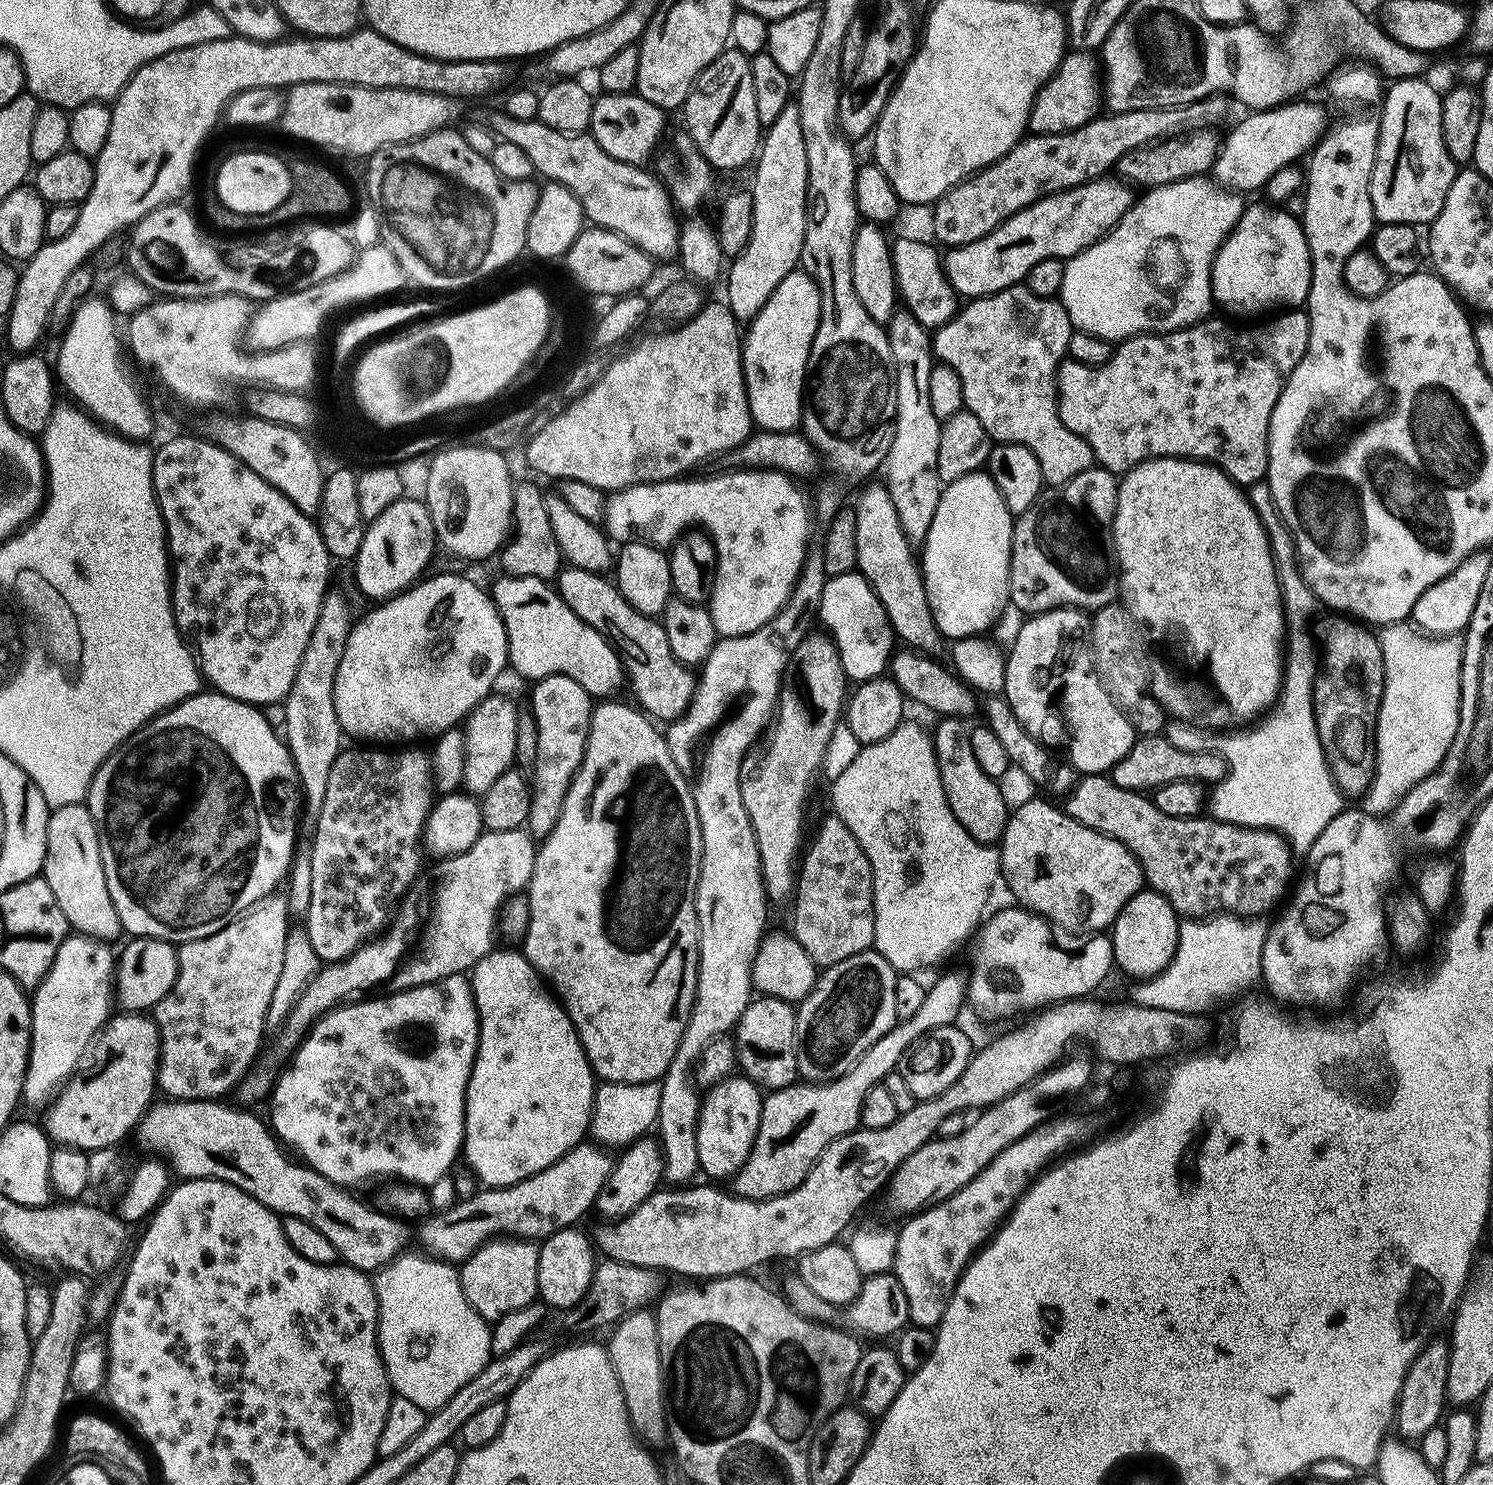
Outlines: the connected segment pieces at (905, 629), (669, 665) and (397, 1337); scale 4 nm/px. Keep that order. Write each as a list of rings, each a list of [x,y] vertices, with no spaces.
[[[879,483],[866,485],[854,501],[858,541],[856,566],[866,582],[870,582],[874,594],[878,594],[892,623],[893,633],[899,639],[901,636],[909,649],[921,654],[936,654],[942,637],[928,605],[921,561],[917,553],[916,556],[912,553],[915,552],[914,545],[906,538],[906,530],[902,530],[902,521],[894,507],[894,498],[888,493],[887,483]]]
[[[571,566],[561,567],[558,591],[566,606],[570,606],[570,610],[574,610],[582,622],[601,632],[620,653],[627,687],[632,687],[631,699],[653,721],[671,722],[687,712],[692,704],[692,696],[696,693],[698,680],[689,665],[674,658],[666,630],[659,619],[634,610],[634,606],[630,606],[630,602],[616,589],[615,583],[607,575],[598,572]]]
[[[401,1251],[399,1256],[385,1264],[374,1276],[378,1302],[376,1342],[380,1345],[380,1357],[384,1360],[388,1381],[392,1383],[392,1391],[395,1393],[386,1414],[386,1426],[382,1426],[382,1434],[376,1447],[380,1456],[394,1454],[394,1450],[401,1449],[408,1440],[408,1432],[418,1431],[426,1419],[426,1412],[420,1408],[443,1408],[493,1357],[492,1328],[489,1321],[483,1320],[464,1297],[459,1271],[451,1263],[419,1251],[408,1251]]]

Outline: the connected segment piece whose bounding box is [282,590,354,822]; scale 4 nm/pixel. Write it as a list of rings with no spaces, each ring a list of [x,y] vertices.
[[[329,590],[324,596],[322,610],[314,626],[314,634],[310,636],[306,654],[300,663],[294,686],[282,704],[282,736],[300,775],[303,815],[309,816],[308,820],[312,822],[322,814],[322,798],[326,798],[330,766],[334,766],[334,758],[342,751],[342,733],[338,714],[334,710],[334,678],[338,678],[338,666],[342,662],[342,654],[346,650],[353,623],[351,602],[342,593]]]

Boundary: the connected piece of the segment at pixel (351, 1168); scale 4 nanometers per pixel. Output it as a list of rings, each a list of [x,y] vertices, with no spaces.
[[[463,975],[448,976],[435,984],[424,984],[420,988],[405,988],[393,991],[393,996],[380,996],[377,1000],[360,998],[355,1002],[337,1006],[312,1025],[300,1047],[287,1061],[288,1069],[279,1073],[270,1093],[272,1120],[270,1127],[281,1145],[293,1148],[303,1163],[313,1168],[322,1178],[332,1184],[339,1184],[348,1190],[356,1190],[359,1184],[368,1184],[379,1176],[393,1176],[393,1181],[413,1186],[436,1184],[452,1168],[464,1147],[464,1107],[466,1090],[472,1067],[476,1061],[476,1047],[480,1045],[480,1016],[472,997],[471,983]]]

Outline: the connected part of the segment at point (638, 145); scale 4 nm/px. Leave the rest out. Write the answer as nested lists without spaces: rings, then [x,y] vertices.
[[[635,91],[622,94],[604,92],[593,99],[588,132],[594,142],[598,142],[598,146],[602,146],[602,150],[610,154],[610,158],[618,158],[618,162],[627,164],[643,165],[644,159],[648,155],[651,157],[661,143],[664,116],[665,109],[654,106],[654,102],[646,102],[646,98],[636,95]]]

